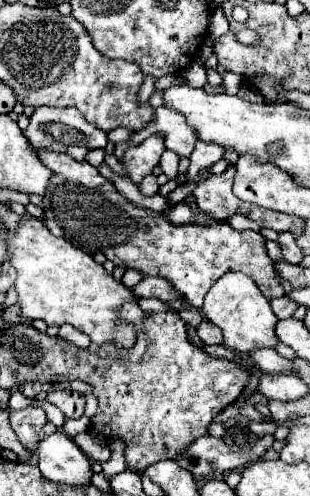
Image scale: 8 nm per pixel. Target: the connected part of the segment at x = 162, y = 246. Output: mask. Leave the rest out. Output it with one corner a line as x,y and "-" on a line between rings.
39,151
37,157
53,171
51,185
43,197
45,225
53,235
65,237
85,253
95,255
101,251
115,265
125,265
127,269
135,269
143,275
159,275
167,279
191,307
197,309
203,305
203,297
215,279
229,269
247,273
267,299
285,295
285,289
275,279
273,261
267,255
261,233
237,231
227,223
215,223
211,227
171,225
163,213
139,209
129,203
117,193
113,183
87,161
79,163
69,155
55,151

